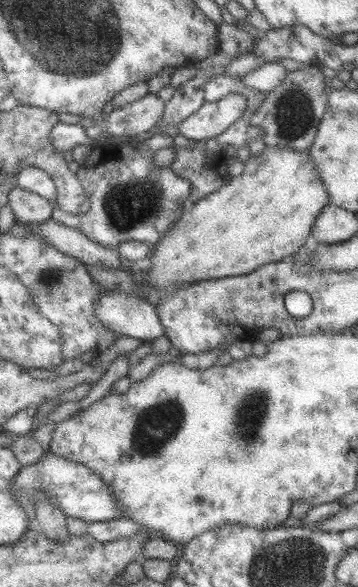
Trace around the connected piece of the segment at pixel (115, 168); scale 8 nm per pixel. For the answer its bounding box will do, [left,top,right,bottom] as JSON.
[16,139,194,249]

